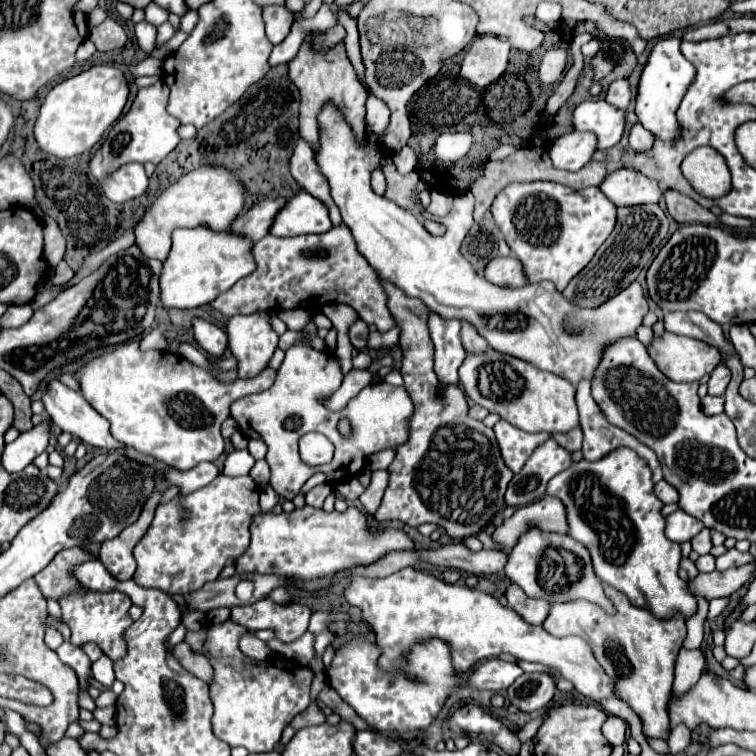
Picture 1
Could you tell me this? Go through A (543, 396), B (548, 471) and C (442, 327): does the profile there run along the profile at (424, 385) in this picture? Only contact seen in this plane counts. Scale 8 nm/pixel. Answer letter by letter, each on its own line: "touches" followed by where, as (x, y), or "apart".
A: touches (464, 392)
B: touches (506, 490)
C: touches (434, 354)

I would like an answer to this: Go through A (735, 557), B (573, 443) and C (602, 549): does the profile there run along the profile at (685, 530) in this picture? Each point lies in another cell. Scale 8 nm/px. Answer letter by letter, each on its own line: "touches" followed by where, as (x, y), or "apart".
A: apart
B: apart
C: touches (668, 536)

